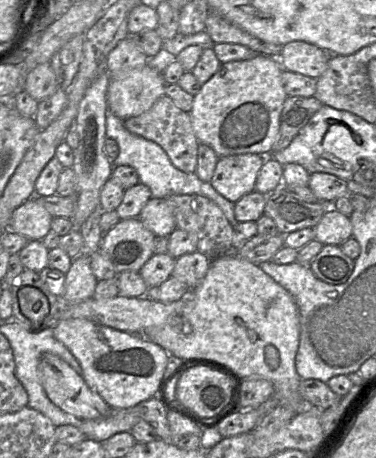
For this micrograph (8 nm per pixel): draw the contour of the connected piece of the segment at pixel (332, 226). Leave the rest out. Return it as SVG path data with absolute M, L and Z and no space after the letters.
M332 206L327 207L319 223L313 228L314 239L323 245L340 246L352 237L352 223L347 217Z

